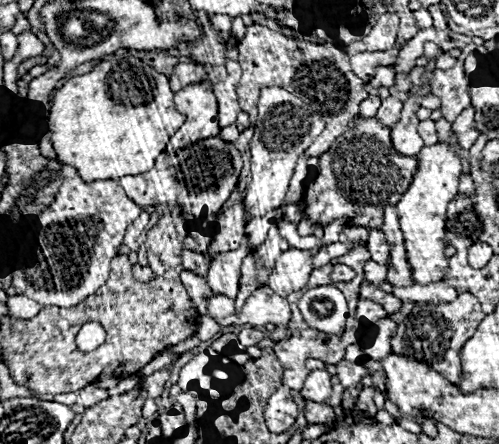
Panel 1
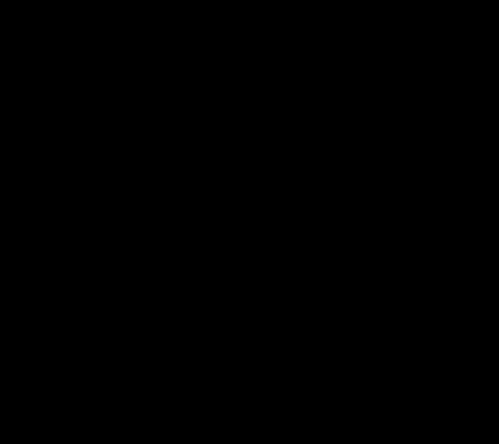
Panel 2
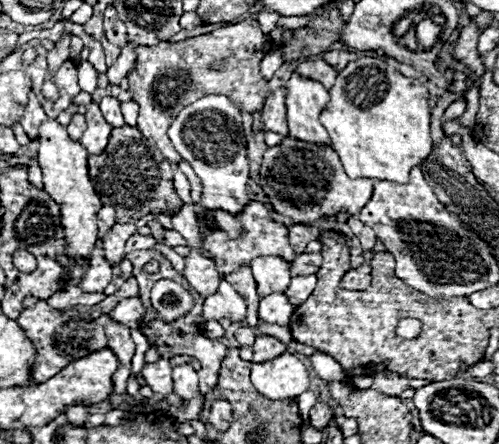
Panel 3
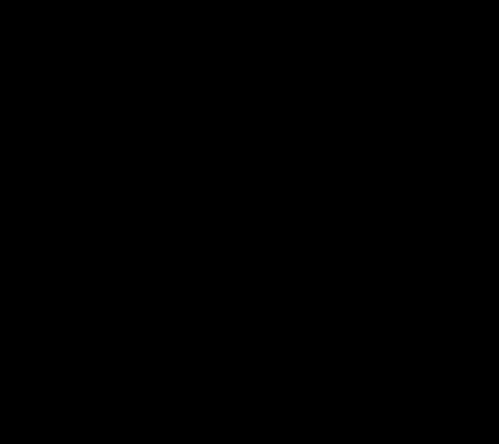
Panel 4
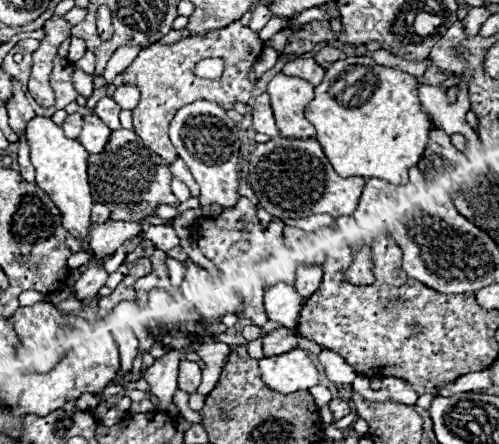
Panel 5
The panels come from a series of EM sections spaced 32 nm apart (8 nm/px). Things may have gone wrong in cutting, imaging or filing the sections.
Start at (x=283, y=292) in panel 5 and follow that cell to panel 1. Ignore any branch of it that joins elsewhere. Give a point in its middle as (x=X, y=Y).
(x=218, y=306)

